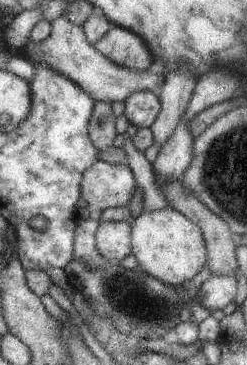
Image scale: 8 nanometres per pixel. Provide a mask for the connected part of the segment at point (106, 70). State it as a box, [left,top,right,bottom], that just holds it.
[25,16,158,104]

